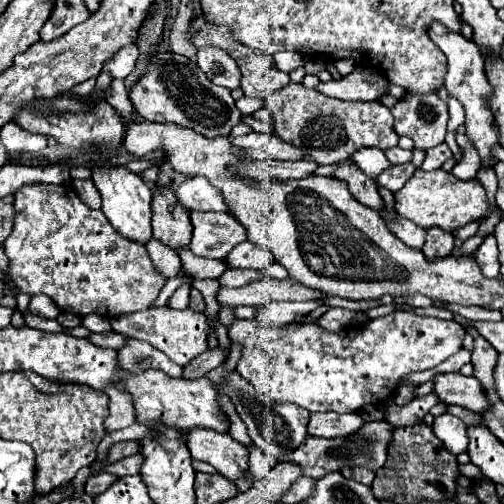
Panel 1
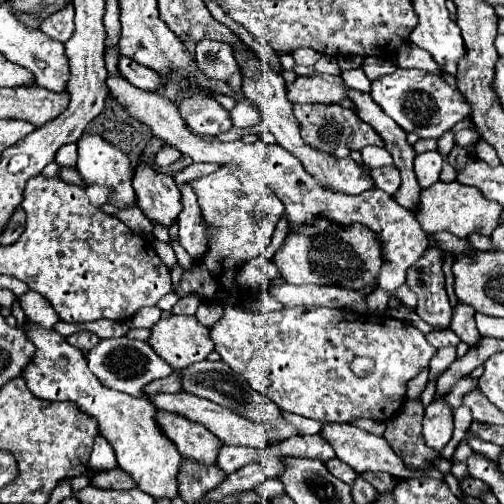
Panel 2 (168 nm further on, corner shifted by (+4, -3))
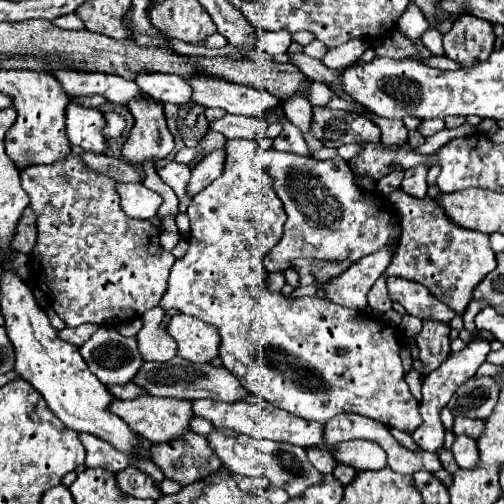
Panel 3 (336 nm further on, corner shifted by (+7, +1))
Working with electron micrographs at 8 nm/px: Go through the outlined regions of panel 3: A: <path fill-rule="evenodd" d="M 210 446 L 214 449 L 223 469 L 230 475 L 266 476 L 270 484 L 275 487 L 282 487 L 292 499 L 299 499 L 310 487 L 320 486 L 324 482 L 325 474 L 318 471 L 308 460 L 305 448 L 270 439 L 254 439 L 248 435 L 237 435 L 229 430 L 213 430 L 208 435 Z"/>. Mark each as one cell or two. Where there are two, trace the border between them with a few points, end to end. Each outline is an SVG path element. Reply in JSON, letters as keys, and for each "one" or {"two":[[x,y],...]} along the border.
{"A":"one"}

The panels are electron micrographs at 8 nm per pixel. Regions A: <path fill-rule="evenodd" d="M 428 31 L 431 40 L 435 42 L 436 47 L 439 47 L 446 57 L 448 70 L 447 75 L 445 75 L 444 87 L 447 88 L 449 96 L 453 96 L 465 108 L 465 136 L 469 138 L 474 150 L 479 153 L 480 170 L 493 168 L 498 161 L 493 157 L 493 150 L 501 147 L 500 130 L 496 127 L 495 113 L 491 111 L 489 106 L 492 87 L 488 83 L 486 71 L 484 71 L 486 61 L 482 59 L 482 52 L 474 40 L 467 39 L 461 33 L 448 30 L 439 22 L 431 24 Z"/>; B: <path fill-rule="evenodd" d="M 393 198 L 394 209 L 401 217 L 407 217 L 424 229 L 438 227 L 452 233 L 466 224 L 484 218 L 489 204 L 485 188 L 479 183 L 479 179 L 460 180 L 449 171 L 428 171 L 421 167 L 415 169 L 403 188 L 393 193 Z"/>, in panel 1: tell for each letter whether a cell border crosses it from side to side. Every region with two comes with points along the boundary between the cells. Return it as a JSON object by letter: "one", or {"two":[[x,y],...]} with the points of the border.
{"A":"one","B":"one"}

